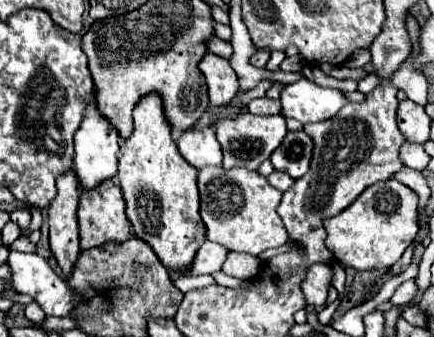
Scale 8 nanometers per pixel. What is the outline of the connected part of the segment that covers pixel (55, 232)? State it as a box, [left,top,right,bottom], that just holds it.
[49,170,81,276]

